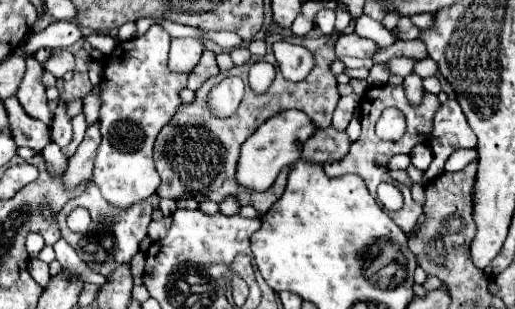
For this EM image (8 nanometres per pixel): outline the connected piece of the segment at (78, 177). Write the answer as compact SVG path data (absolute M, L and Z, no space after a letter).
M96 121L94 125L90 125L86 129L84 141L78 145L76 153L68 161L68 169L66 169L66 177L64 177L64 183L66 183L68 189L72 189L78 183L92 177L92 167L94 167L94 157L96 157L96 151L98 151L98 141L100 141L100 133L98 133L98 121Z

